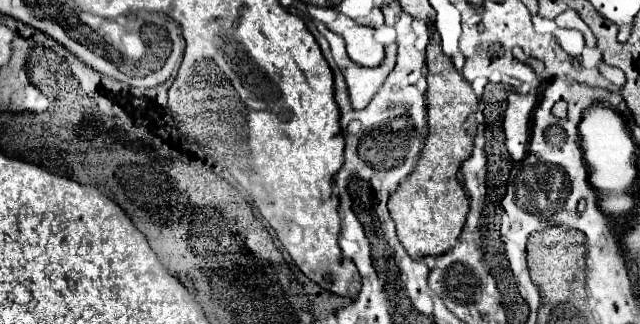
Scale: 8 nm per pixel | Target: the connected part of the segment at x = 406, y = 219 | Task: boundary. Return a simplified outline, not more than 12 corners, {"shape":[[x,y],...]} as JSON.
{"shape":[[441,50],[427,56],[427,142],[389,198],[411,258],[455,246],[469,212],[457,172],[477,98]]}

